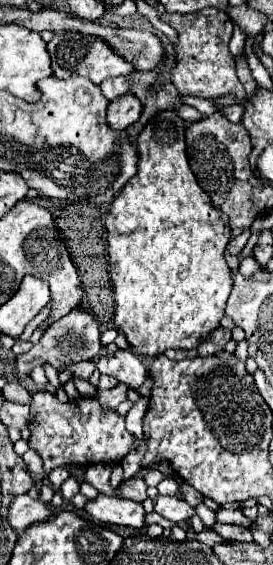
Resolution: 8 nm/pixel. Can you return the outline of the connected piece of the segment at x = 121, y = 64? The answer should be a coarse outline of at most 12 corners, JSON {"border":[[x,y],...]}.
{"border":[[56,33],[48,43],[54,75],[108,77],[136,71],[100,37]]}

